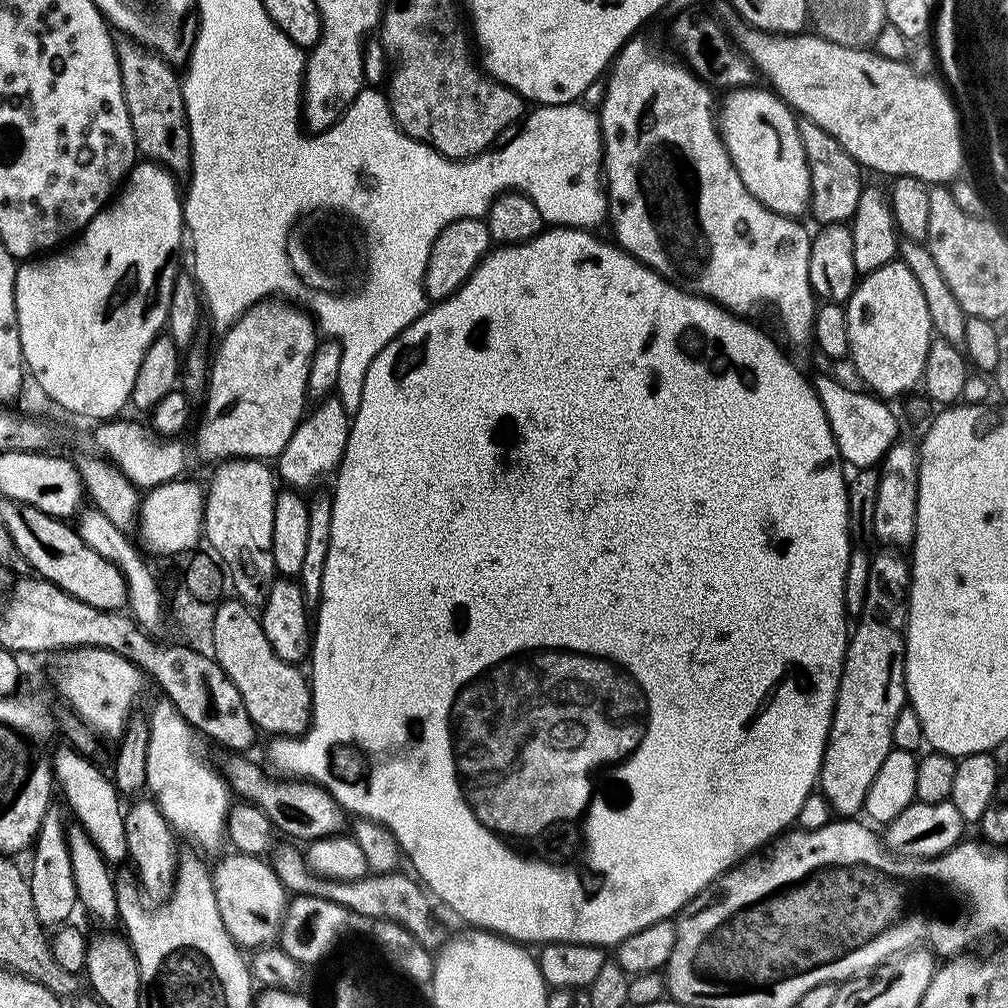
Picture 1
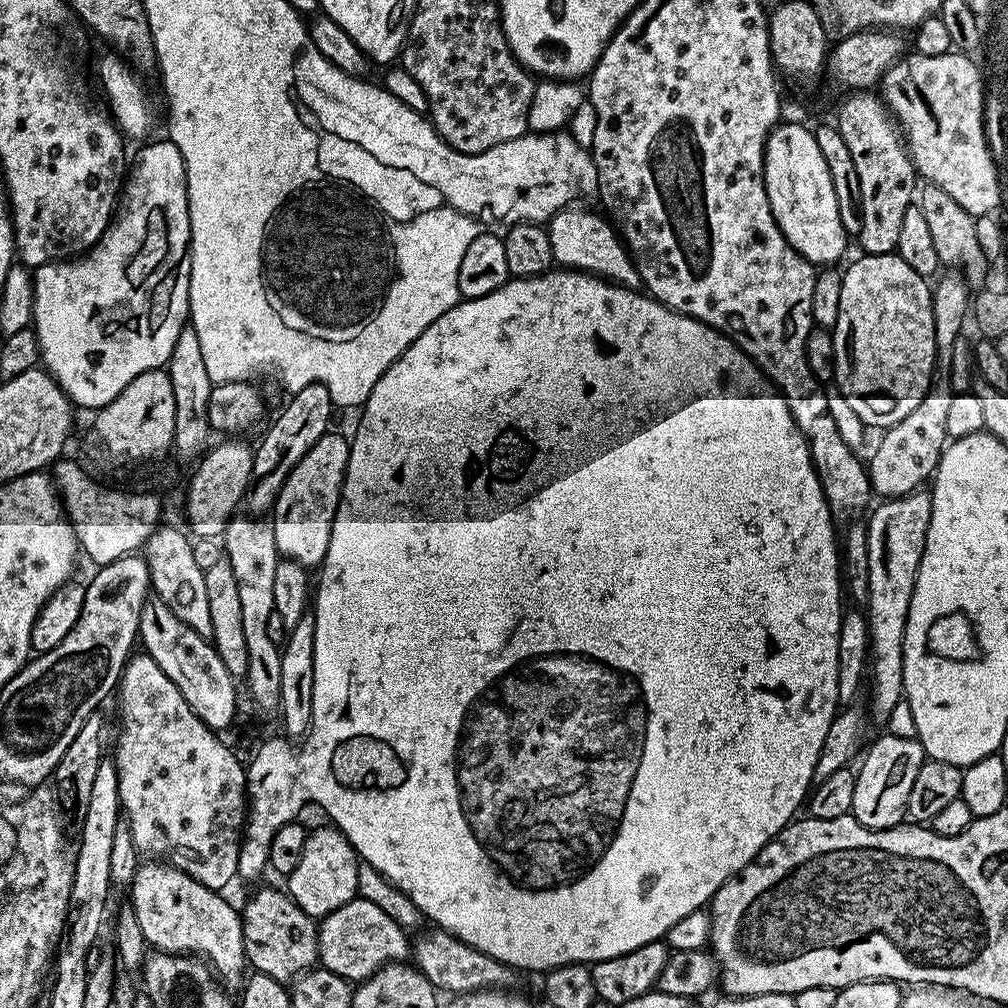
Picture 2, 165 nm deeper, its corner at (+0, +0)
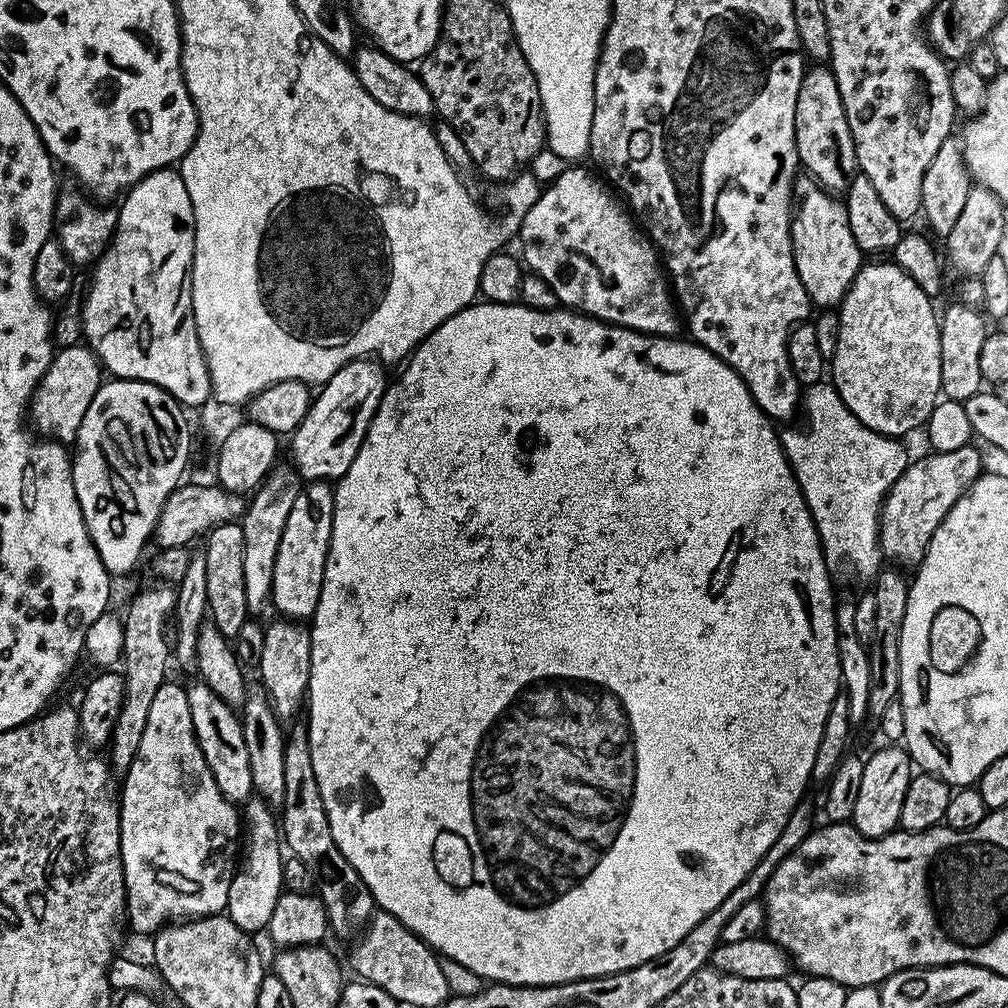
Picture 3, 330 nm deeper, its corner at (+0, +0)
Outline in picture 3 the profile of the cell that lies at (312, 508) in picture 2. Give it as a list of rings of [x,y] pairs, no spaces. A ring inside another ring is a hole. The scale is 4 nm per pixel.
[[[305,483],[298,498],[294,498],[294,507],[286,517],[286,530],[282,530],[282,542],[278,542],[278,558],[274,558],[271,603],[287,619],[308,620],[316,612],[322,594],[322,578],[332,533],[333,495],[331,483]]]

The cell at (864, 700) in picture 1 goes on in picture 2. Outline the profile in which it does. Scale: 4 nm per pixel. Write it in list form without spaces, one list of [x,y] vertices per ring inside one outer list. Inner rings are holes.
[[[917,490],[905,496],[885,499],[878,504],[871,509],[866,520],[870,562],[866,615],[870,645],[870,684],[872,680],[870,716],[880,726],[884,726],[887,725],[890,710],[894,710],[894,706],[898,706],[904,696],[904,631],[912,591],[916,585],[916,571],[924,553],[926,530],[930,526],[932,493],[928,490]]]

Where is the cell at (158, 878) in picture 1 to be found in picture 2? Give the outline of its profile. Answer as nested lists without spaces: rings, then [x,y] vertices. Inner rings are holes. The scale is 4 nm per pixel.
[[[167,862],[141,863],[130,894],[138,926],[142,926],[145,941],[155,951],[203,958],[229,989],[241,987],[246,969],[241,913],[224,894],[215,888],[202,886],[202,882],[190,878],[190,874]]]

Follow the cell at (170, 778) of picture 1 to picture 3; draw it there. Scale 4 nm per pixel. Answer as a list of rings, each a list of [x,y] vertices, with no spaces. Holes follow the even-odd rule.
[[[165,682],[154,694],[138,754],[122,780],[124,789],[119,789],[118,803],[127,927],[129,924],[138,935],[151,937],[169,922],[223,913],[228,907],[232,875],[238,867],[242,816],[237,805],[218,790],[218,782],[206,766],[194,734],[194,718],[190,718],[188,689],[183,683]]]

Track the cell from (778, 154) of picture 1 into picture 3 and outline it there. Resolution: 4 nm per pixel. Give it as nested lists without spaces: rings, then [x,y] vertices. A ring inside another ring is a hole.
[[[800,174],[794,185],[794,208],[792,253],[798,278],[809,301],[815,307],[817,304],[817,309],[835,309],[862,267],[862,253],[854,242],[854,234],[850,234],[850,222],[846,218],[844,205],[833,193],[821,188],[811,176]]]

